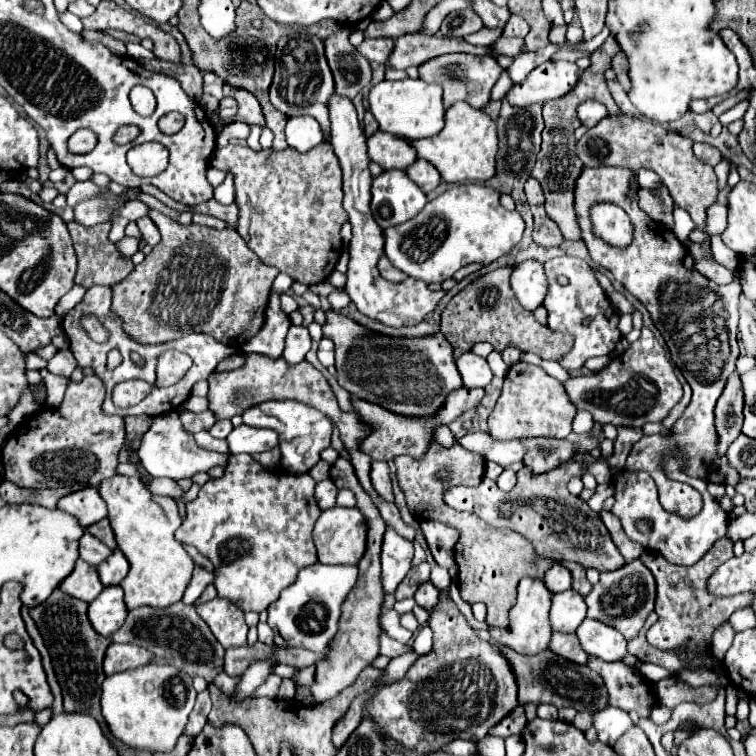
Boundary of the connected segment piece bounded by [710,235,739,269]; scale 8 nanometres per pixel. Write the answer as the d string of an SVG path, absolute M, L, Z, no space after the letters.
M720 235L711 236L711 250L714 259L726 268L736 269L739 264L738 255L730 250L722 241Z

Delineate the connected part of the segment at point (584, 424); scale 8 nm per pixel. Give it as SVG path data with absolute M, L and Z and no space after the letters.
M578 410L576 418L574 418L574 424L572 424L572 432L574 434L588 434L594 426L594 420L592 420L592 414L586 412L586 410Z

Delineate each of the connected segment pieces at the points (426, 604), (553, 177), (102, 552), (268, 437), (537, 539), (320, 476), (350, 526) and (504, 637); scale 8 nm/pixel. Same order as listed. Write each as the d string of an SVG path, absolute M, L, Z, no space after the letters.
M426 582L426 584L422 584L418 588L418 592L416 592L414 598L416 598L416 604L418 606L422 606L424 610L432 610L436 606L436 602L438 602L438 596L440 596L438 588L432 586L430 582Z
M608 38L602 48L594 54L590 54L590 60L592 60L592 66L582 74L580 82L576 84L576 88L572 92L568 92L564 98L560 100L550 100L550 102L544 102L544 122L546 122L546 128L542 132L542 150L538 154L538 160L536 160L536 166L532 170L532 178L536 178L542 186L542 192L546 196L546 214L558 224L562 236L566 240L572 240L572 242L580 242L582 236L580 236L580 226L576 222L576 212L574 212L574 186L576 186L576 178L580 176L580 170L584 168L584 164L580 162L580 158L576 156L576 138L574 138L574 130L578 128L578 116L576 116L576 106L580 102L584 102L586 98L594 98L594 100L600 100L602 104L608 106L610 114L618 114L618 106L614 104L610 92L608 92L608 86L606 86L606 78L604 78L604 72L612 66L612 58L620 52L620 44L616 42L616 38Z
M84 532L84 536L80 538L80 558L82 560L86 560L88 564L98 566L110 554L112 554L112 550L108 546L104 546L104 542L100 542L98 538L92 538L92 534Z
M246 424L234 428L228 434L228 444L230 444L230 454L256 454L256 452L266 452L278 446L278 434L268 428L250 428Z
M587 453L576 454L567 463L564 463L556 470L550 470L548 474L532 474L532 470L528 470L526 466L522 466L518 470L518 482L516 486L510 490L510 492L502 492L496 482L492 482L490 478L484 478L480 486L476 488L464 488L464 486L452 486L444 492L444 502L448 506L452 506L454 510L464 510L464 512L472 512L476 516L480 516L484 522L488 522L490 526L496 526L496 528L512 528L516 530L518 534L522 534L524 538L528 538L536 550L536 556L538 558L548 558L548 560L554 560L554 562L564 562L564 560L572 560L572 562L578 562L582 564L584 568L596 568L598 572L610 572L610 570L616 570L620 566L624 566L624 558L622 554L618 552L618 548L614 546L606 526L602 524L600 516L590 510L590 506L582 500L572 500L572 502L566 502L566 498L570 496L566 484L568 480L574 477L581 476L585 466L581 465L581 461L586 463L594 462L594 460L604 460L602 456L599 458L592 458Z
M320 460L308 474L312 474L312 478L316 480L316 482L320 482L320 480L326 480L326 478L330 478L330 464L328 462L324 462L324 460Z
M334 506L328 510L322 510L314 530L312 538L318 550L318 562L322 564L358 564L366 550L366 534L368 526L358 508L342 508Z
M522 578L518 584L518 602L510 610L508 628L490 628L490 634L498 644L504 644L520 654L538 654L546 650L552 634L550 618L548 618L550 600L552 600L552 592L544 586L540 578Z

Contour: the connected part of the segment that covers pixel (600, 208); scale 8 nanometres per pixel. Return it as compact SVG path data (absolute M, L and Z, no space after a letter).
M596 204L590 212L594 234L610 240L612 246L624 248L632 242L632 226L624 210L612 204Z

